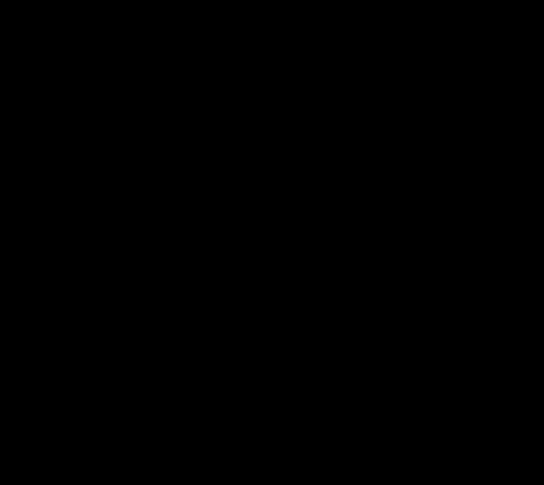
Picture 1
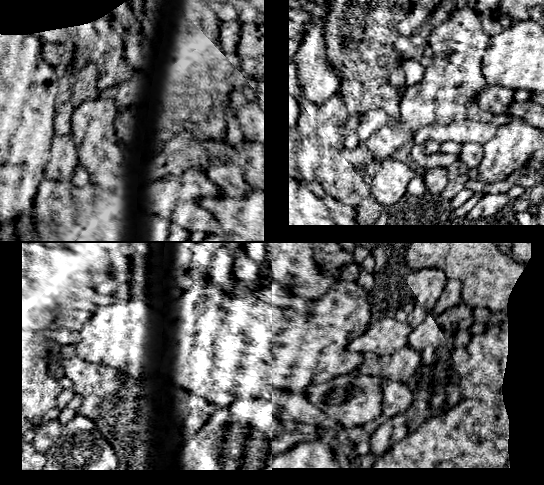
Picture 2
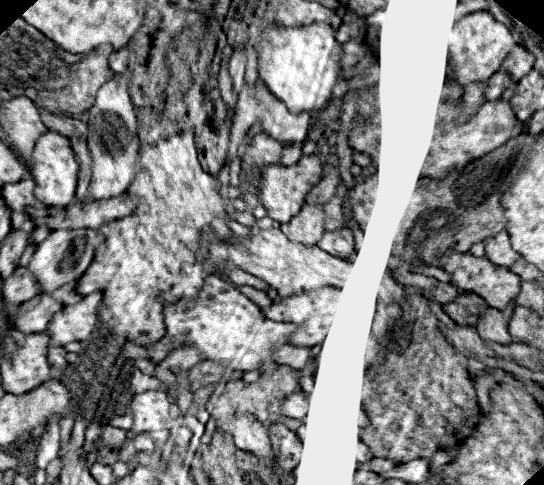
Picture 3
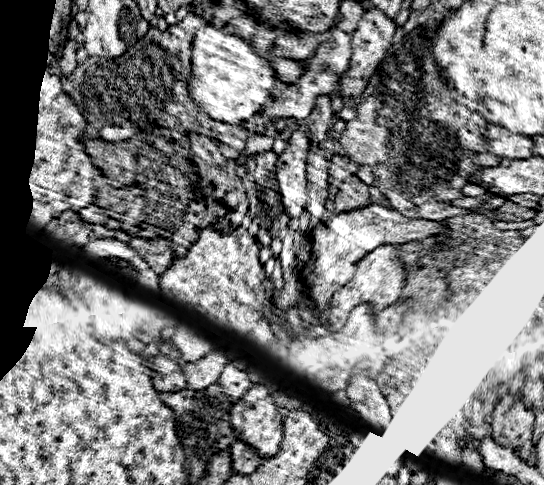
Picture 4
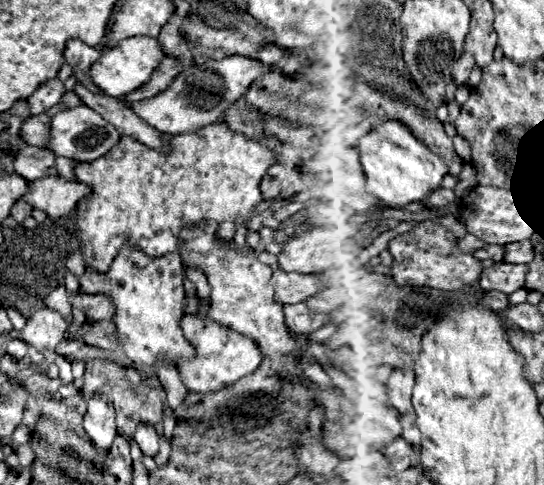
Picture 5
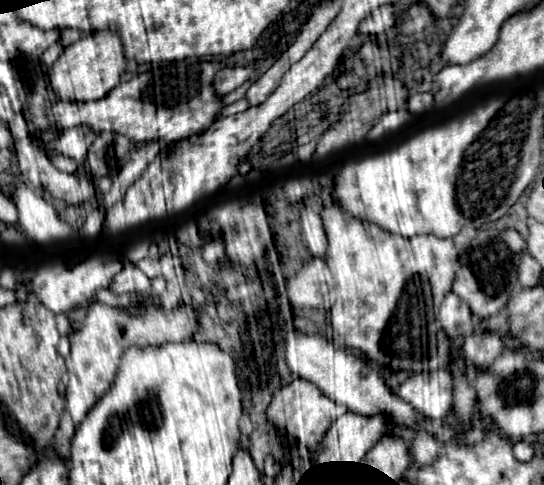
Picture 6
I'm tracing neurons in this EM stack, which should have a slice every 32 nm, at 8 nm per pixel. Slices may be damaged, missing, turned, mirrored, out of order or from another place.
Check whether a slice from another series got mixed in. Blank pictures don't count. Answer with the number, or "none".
6

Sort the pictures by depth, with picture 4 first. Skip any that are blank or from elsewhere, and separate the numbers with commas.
4, 2, 3, 5

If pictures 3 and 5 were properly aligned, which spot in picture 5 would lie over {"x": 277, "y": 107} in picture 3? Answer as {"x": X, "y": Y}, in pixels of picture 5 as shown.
{"x": 358, "y": 176}

